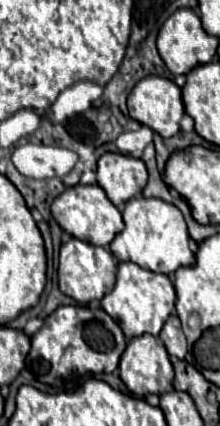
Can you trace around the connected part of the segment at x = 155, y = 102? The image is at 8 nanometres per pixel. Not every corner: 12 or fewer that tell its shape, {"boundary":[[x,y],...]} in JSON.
{"boundary":[[161,76],[135,84],[129,116],[163,138],[179,132],[181,88]]}

